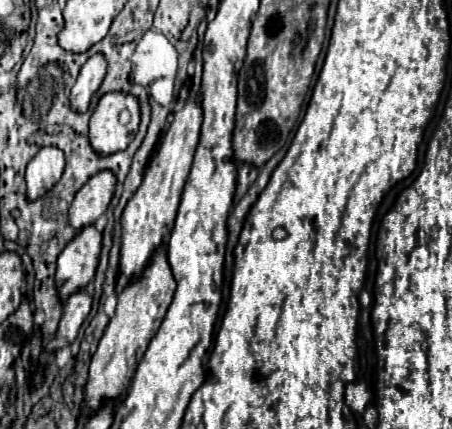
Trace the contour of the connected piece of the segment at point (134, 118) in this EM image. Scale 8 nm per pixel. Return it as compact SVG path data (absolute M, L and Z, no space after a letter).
M121 90L103 94L89 122L93 150L99 154L125 150L131 138L135 138L139 120L141 106L137 96Z

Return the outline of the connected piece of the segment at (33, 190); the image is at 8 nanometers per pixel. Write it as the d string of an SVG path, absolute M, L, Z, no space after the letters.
M45 146L41 148L33 160L27 164L27 196L31 200L43 196L47 190L51 190L65 168L65 154L57 146Z

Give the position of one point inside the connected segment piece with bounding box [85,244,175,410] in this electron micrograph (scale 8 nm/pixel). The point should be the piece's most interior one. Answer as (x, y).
(142, 304)

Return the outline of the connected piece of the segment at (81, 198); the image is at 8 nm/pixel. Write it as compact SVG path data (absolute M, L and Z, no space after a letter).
M99 170L93 174L75 194L75 200L69 208L69 224L75 230L93 224L107 210L115 192L115 184L117 178L111 170Z

